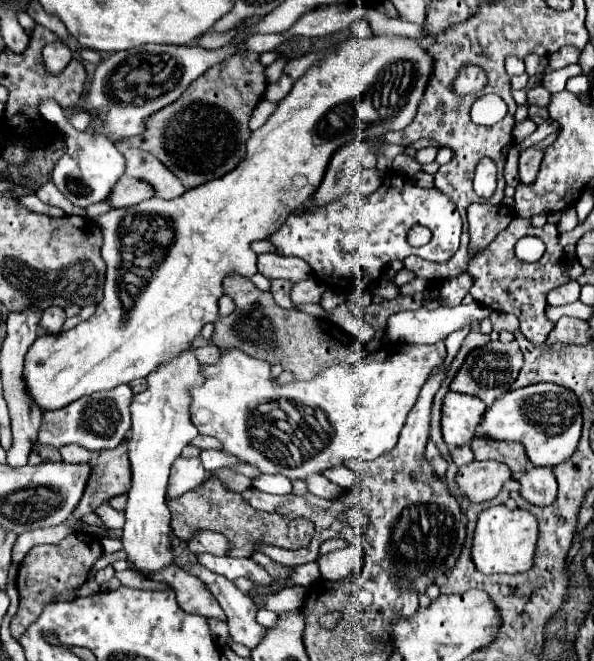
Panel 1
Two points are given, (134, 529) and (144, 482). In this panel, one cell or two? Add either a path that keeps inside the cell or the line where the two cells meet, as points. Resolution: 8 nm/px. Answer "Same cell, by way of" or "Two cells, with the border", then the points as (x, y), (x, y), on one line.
Same cell, by way of (144, 507)

